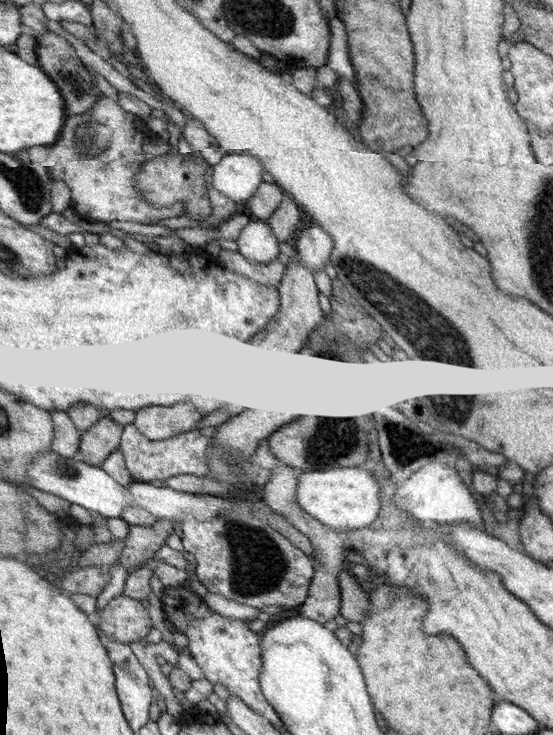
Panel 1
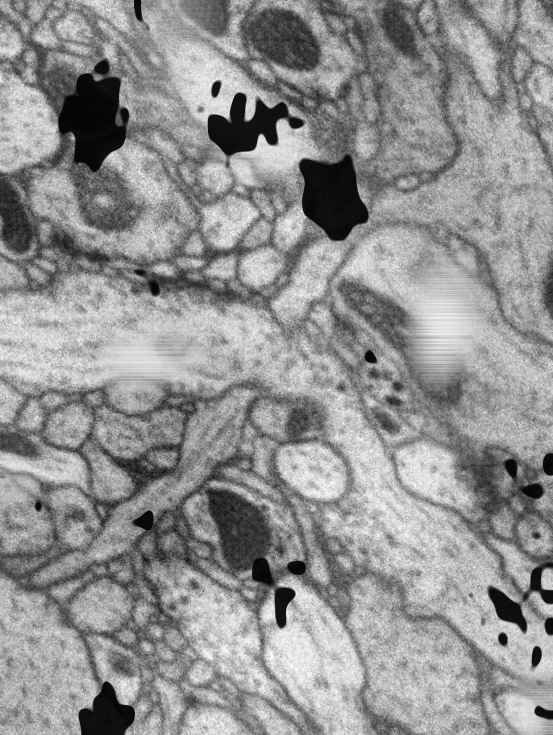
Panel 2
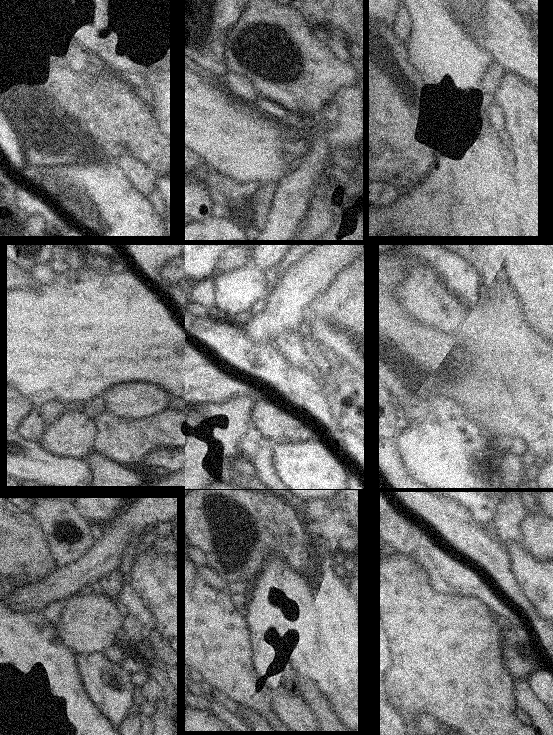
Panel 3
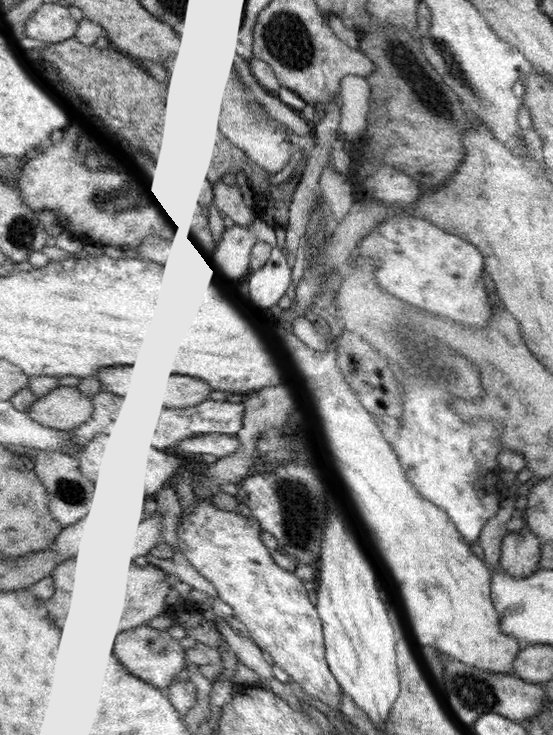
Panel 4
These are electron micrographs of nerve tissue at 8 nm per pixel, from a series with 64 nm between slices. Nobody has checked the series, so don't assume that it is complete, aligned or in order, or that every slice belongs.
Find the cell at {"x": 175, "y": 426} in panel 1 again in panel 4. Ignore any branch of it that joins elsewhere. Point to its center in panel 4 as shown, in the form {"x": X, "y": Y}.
{"x": 173, "y": 391}

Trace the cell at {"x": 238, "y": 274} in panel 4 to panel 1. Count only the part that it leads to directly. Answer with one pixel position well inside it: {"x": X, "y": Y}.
{"x": 236, "y": 175}

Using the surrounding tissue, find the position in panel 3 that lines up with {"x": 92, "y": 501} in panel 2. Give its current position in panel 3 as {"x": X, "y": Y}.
{"x": 84, "y": 518}

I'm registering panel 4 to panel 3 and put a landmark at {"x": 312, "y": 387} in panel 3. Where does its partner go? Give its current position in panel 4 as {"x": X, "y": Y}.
{"x": 331, "y": 370}

